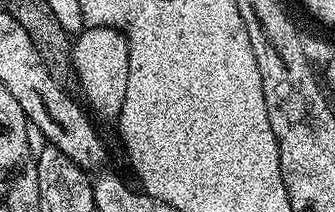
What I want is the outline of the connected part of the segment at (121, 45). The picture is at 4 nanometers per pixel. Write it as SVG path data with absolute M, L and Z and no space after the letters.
M85 27L84 31L75 37L72 45L72 65L76 67L78 88L84 91L83 103L97 117L100 115L104 120L115 121L122 110L122 102L126 102L126 86L130 74L127 36L116 28Z

